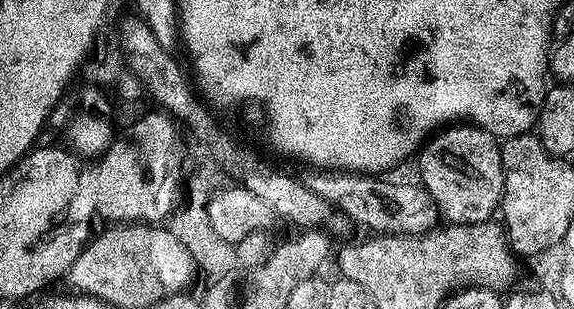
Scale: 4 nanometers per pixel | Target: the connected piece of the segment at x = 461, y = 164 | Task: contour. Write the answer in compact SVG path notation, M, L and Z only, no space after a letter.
M449 126L438 131L436 135L425 141L416 157L421 167L419 184L429 192L434 204L440 212L440 219L449 224L478 224L490 219L501 207L501 195L505 189L505 171L501 161L501 144L498 137L484 128L476 126Z

